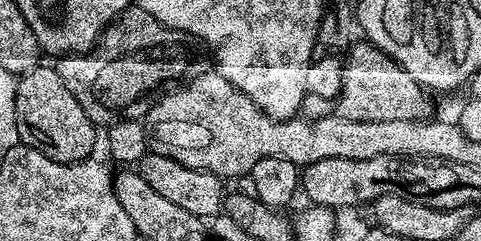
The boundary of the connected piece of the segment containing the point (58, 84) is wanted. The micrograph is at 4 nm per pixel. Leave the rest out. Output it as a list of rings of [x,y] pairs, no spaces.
[[[37,66],[16,81],[16,125],[20,135],[20,144],[26,148],[46,154],[54,162],[78,164],[89,159],[96,148],[97,125],[86,118],[86,110],[78,106],[78,98],[66,90],[66,82],[56,73],[55,67]]]

